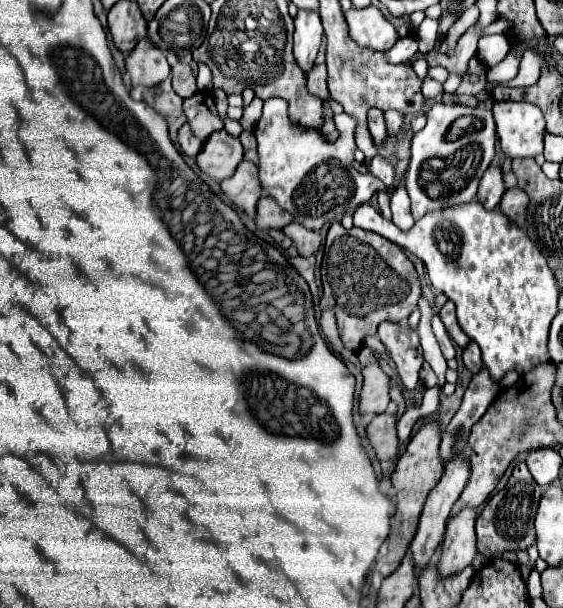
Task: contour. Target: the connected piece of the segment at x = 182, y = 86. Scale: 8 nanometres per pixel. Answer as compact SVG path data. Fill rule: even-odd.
M177 62L175 66L171 66L171 78L173 78L173 90L181 98L191 98L191 94L197 92L195 74L193 74L193 70L191 70L189 64Z

